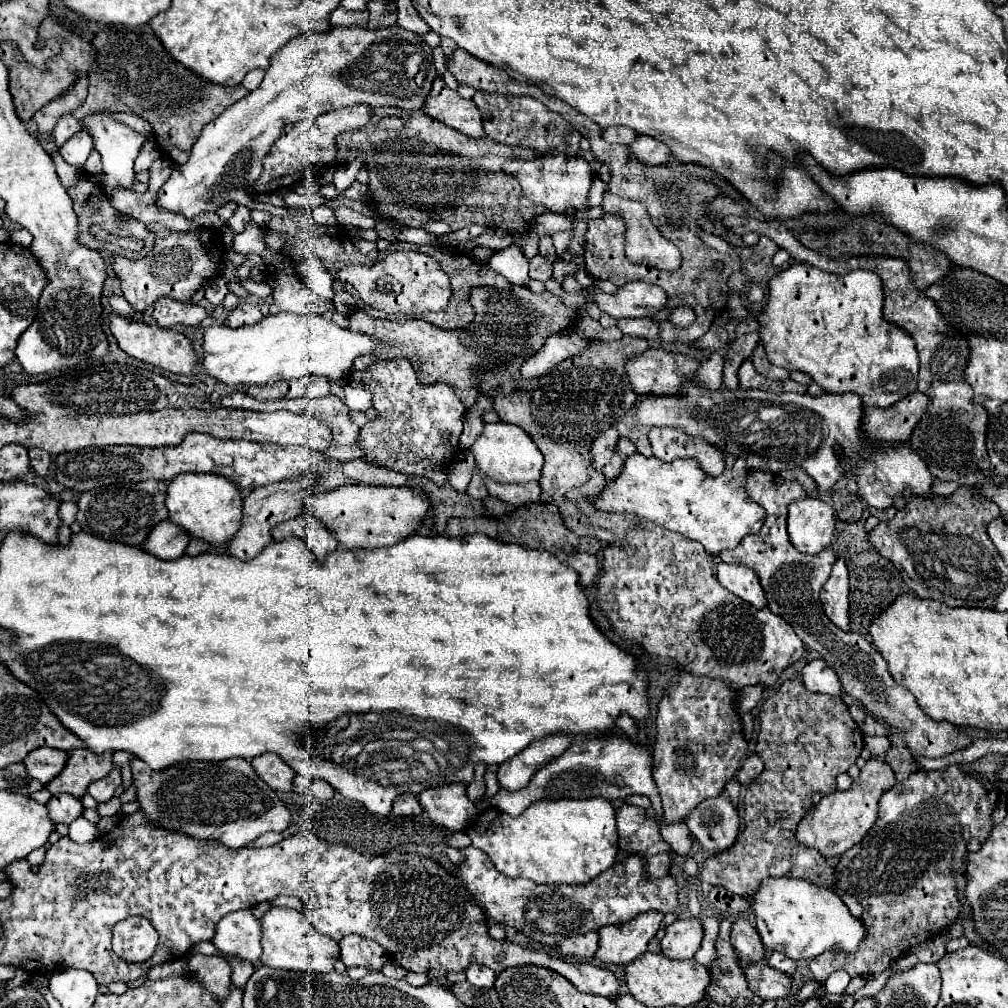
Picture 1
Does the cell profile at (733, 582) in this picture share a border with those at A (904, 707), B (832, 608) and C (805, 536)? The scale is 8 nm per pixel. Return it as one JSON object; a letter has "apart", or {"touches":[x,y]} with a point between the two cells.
{"A":{"touches":[755,574]},"B":"apart","C":"apart"}

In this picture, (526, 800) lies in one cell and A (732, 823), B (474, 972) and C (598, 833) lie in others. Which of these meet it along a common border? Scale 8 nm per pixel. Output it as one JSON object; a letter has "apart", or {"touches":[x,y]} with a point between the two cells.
{"A":{"touches":[689,831]},"B":"apart","C":{"touches":[547,801]}}

